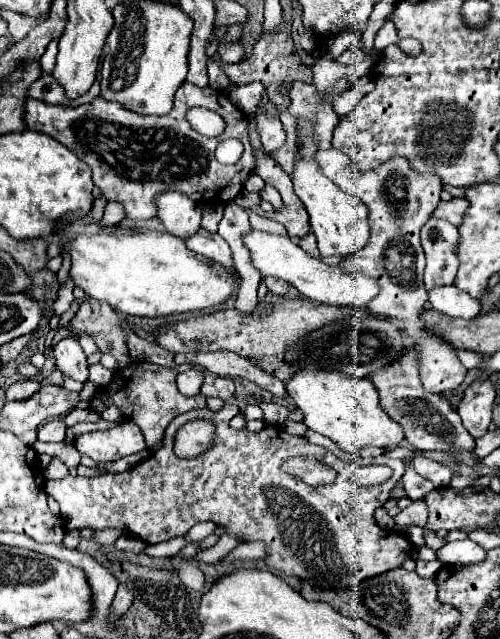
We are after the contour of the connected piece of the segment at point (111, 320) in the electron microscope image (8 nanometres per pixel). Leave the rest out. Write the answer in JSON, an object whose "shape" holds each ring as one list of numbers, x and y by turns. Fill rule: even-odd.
{"shape":[[88,299,80,305,76,317,68,325,74,329,74,335,82,331,92,335,102,353,116,357,118,369,124,369,130,364,126,347,126,329,130,329,130,323,120,319,112,307,96,299]]}

